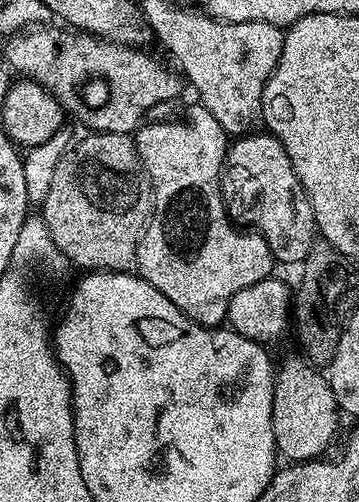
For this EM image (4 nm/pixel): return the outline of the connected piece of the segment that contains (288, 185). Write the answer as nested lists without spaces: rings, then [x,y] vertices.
[[[272,134],[257,135],[242,136],[228,145],[227,168],[241,176],[249,176],[245,192],[253,196],[257,203],[257,209],[253,212],[253,220],[257,224],[254,225],[267,242],[274,261],[300,265],[318,235],[309,195],[303,190],[291,166],[291,158],[287,158],[287,150],[283,150],[281,143]]]

